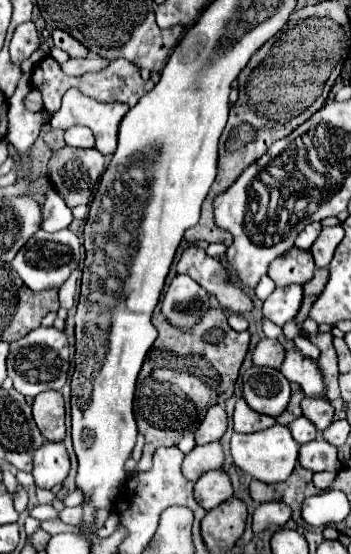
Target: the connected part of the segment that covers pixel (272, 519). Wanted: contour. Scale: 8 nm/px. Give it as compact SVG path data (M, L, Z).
M284 502L260 504L252 516L252 530L254 530L254 534L258 534L268 528L280 528L288 520L290 520L290 508L284 506Z

